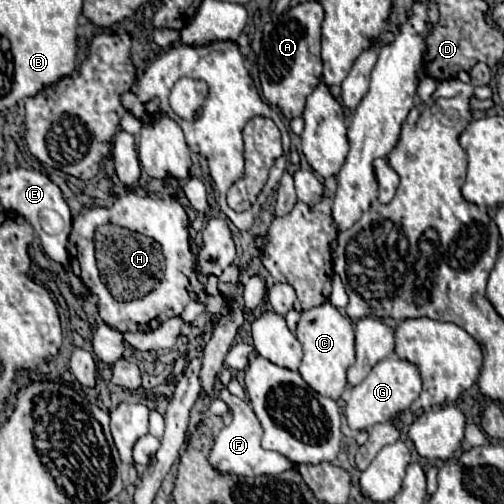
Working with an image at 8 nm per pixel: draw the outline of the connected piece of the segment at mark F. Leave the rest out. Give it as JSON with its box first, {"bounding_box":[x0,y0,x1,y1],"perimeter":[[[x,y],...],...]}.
{"bounding_box":[210,390,294,476],"perimeter":[[[222,390],[220,398],[228,406],[232,406],[232,422],[220,430],[220,434],[216,436],[214,448],[210,452],[210,464],[216,470],[226,472],[226,474],[238,474],[238,476],[260,476],[260,474],[282,474],[294,466],[286,456],[264,450],[260,446],[262,428],[260,428],[260,422],[250,404],[246,404],[238,396],[232,396],[228,390]]]}

